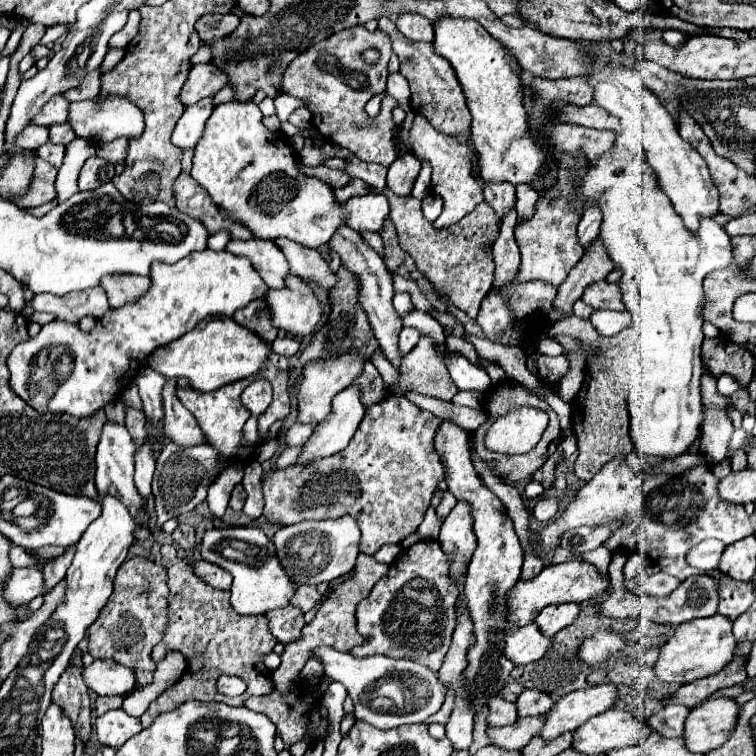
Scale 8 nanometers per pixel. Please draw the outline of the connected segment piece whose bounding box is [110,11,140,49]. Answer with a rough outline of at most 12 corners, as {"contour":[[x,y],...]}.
{"contour":[[132,11],[128,23],[110,39],[112,49],[126,49],[136,37],[140,13]]}

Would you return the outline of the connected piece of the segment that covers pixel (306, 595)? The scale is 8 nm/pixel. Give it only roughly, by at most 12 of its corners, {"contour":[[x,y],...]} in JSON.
{"contour":[[302,585],[290,599],[290,605],[308,613],[322,595],[316,587]]}

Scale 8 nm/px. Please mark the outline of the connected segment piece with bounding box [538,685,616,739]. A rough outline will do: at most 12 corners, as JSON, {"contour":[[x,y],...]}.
{"contour":[[614,685],[572,691],[546,713],[538,737],[556,739],[612,709]]}

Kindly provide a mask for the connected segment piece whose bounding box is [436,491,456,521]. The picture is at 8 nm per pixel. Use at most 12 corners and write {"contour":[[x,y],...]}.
{"contour":[[450,491],[444,493],[436,513],[438,519],[444,521],[446,515],[456,505],[456,499],[452,499]]}

